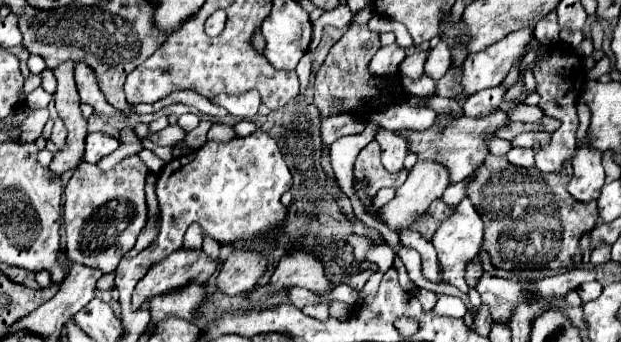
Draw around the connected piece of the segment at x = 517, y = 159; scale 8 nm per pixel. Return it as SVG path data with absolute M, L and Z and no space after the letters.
M514 147L508 155L508 161L516 167L524 167L524 169L532 169L534 167L534 151L532 149L522 149L522 147Z

